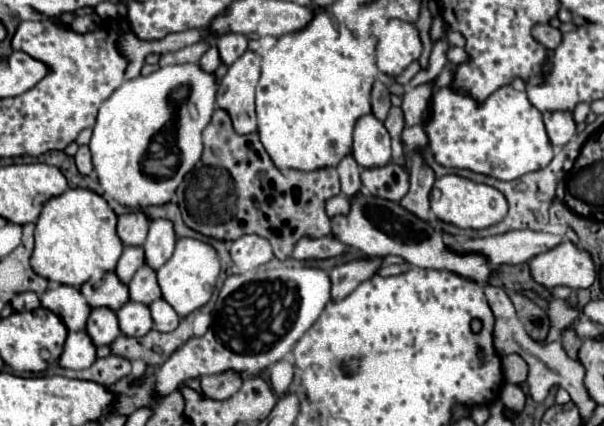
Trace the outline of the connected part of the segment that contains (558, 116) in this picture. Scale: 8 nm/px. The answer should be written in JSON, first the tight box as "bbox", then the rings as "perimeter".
{"bbox":[543,110,575,146],"perimeter":[[[557,110],[555,114],[543,114],[543,122],[551,144],[555,146],[565,146],[575,134],[575,120],[573,114],[567,114],[567,110]]]}

